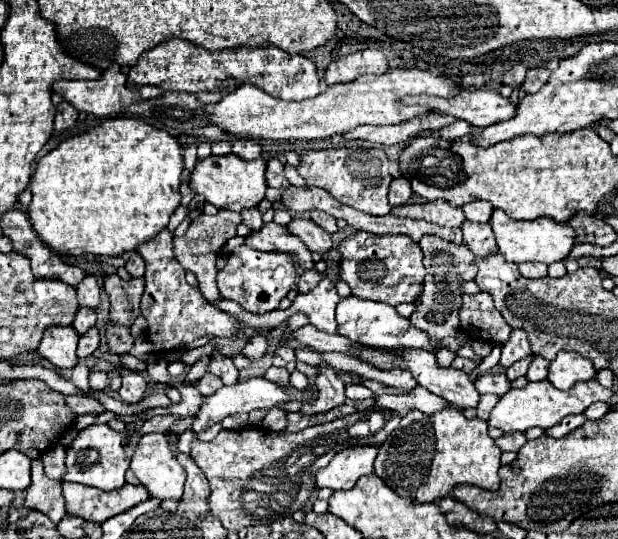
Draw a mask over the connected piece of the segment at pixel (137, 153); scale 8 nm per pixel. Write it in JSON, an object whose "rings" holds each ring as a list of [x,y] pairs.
{"rings":[[[130,116],[110,118],[98,128],[91,128],[80,136],[64,140],[58,144],[58,148],[38,160],[30,182],[32,202],[28,208],[28,216],[44,244],[61,256],[122,256],[124,252],[134,250],[138,244],[152,240],[168,226],[170,216],[182,200],[182,170],[184,162],[180,142],[168,132]]]}

